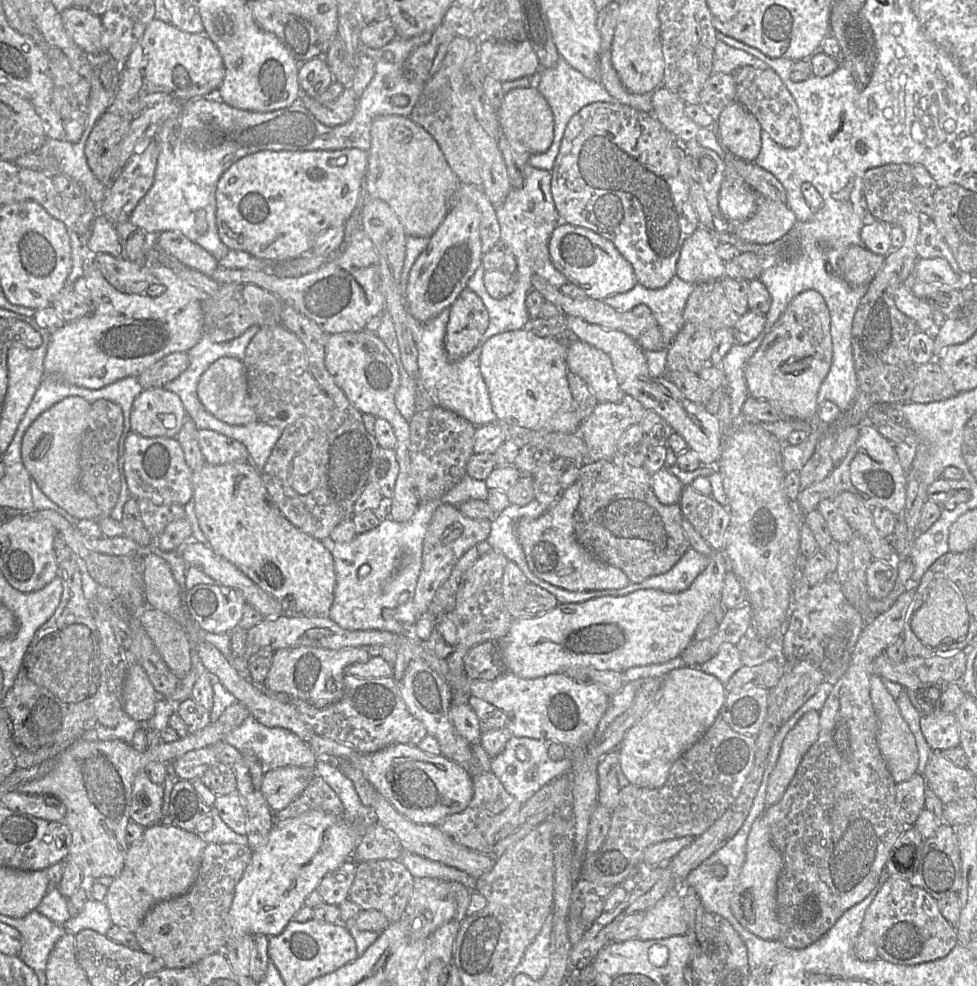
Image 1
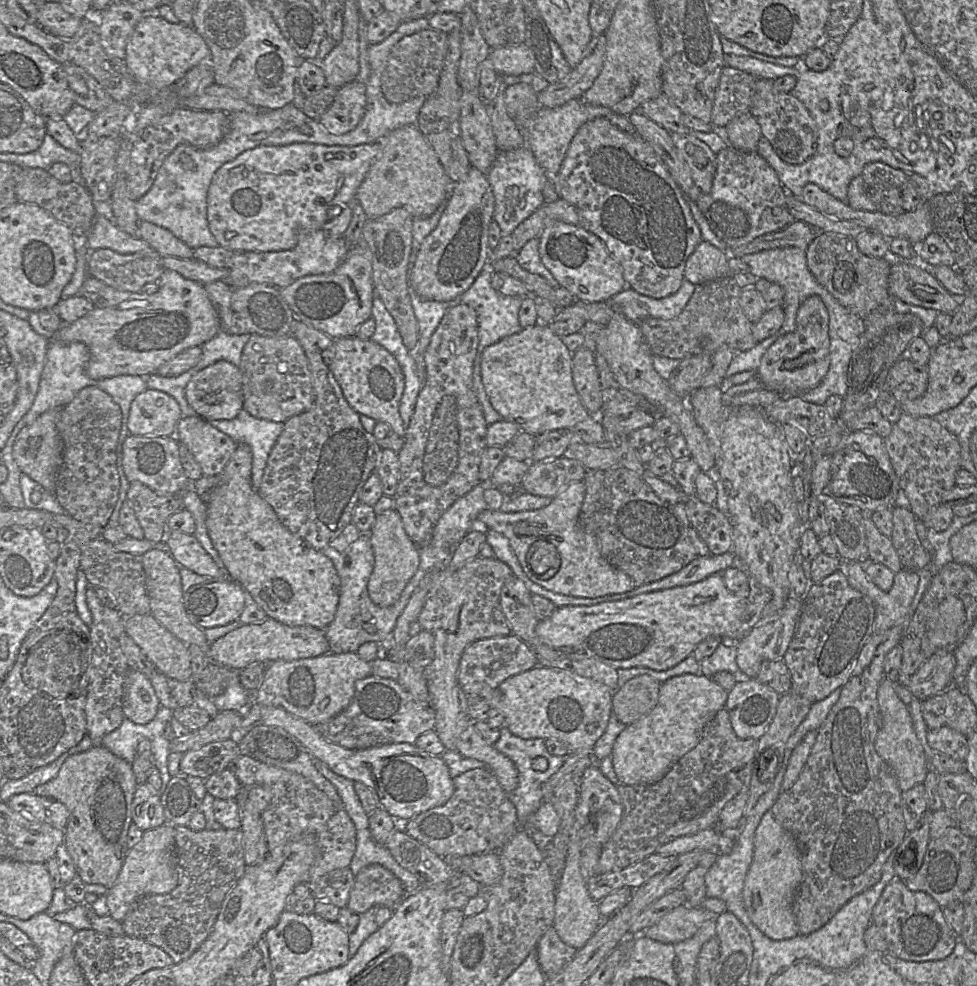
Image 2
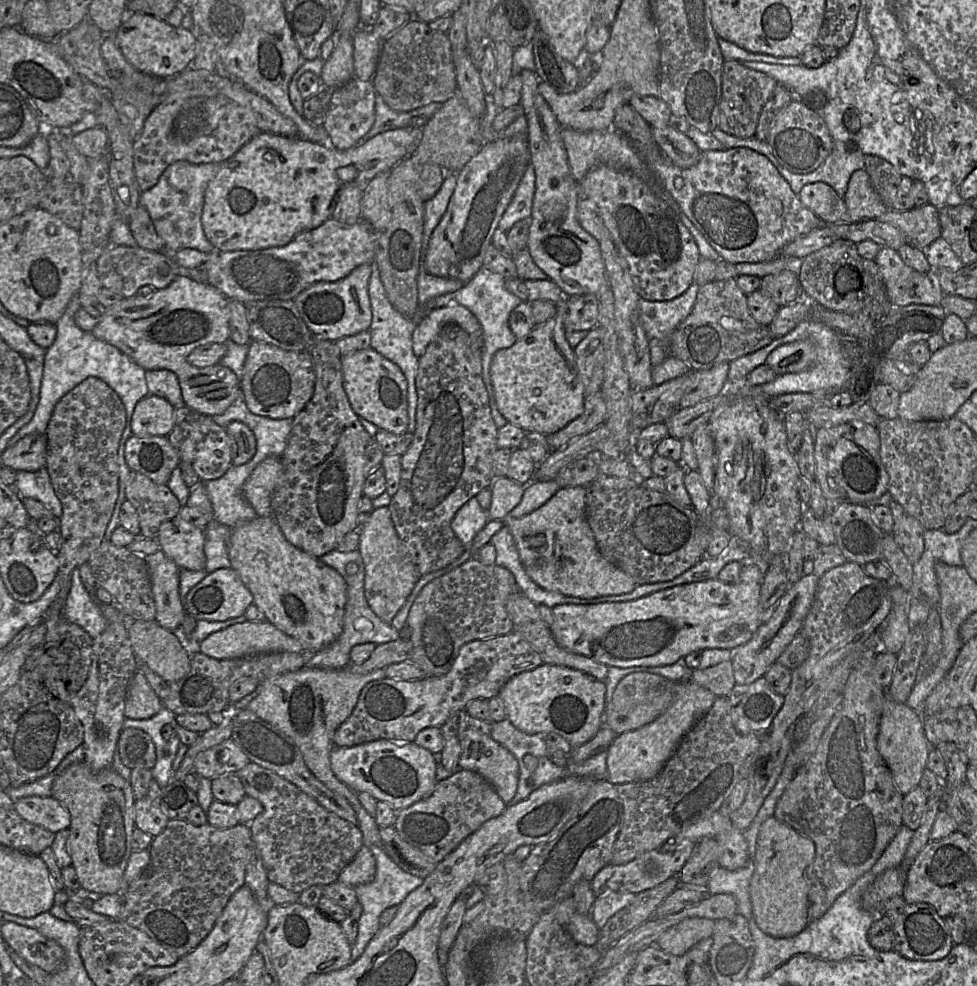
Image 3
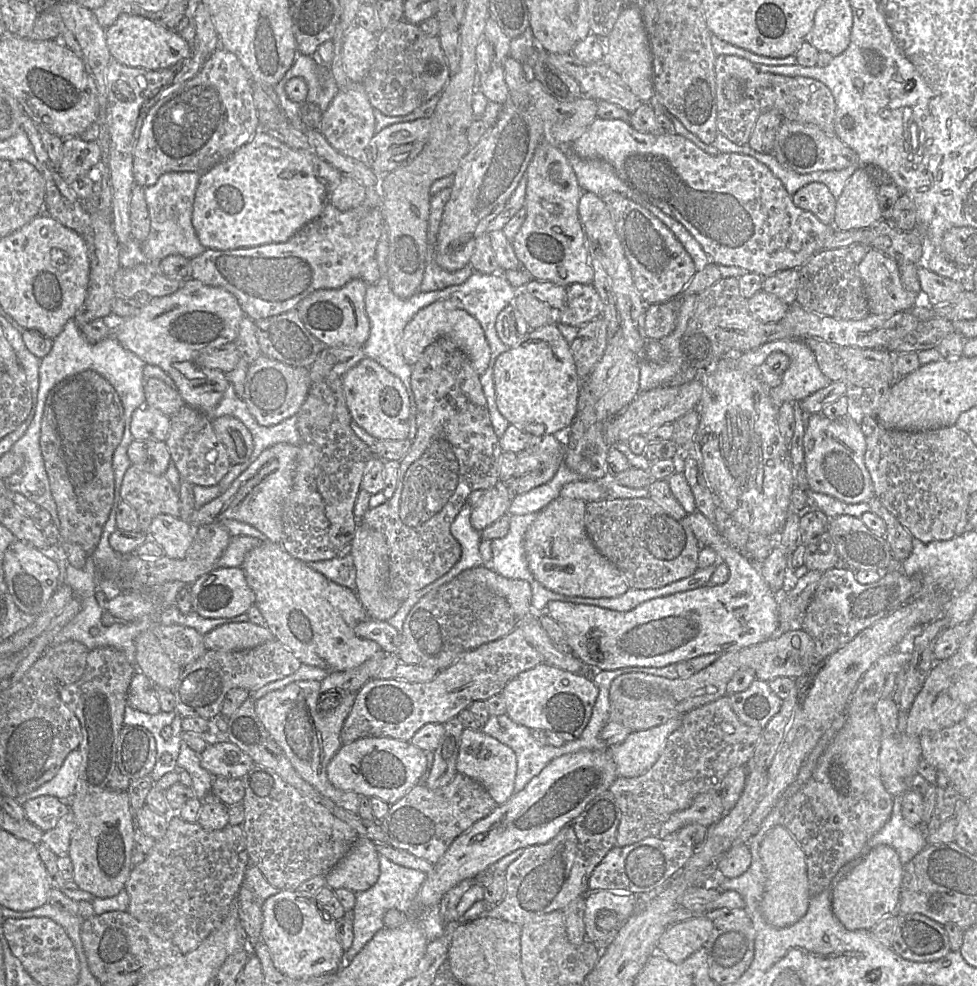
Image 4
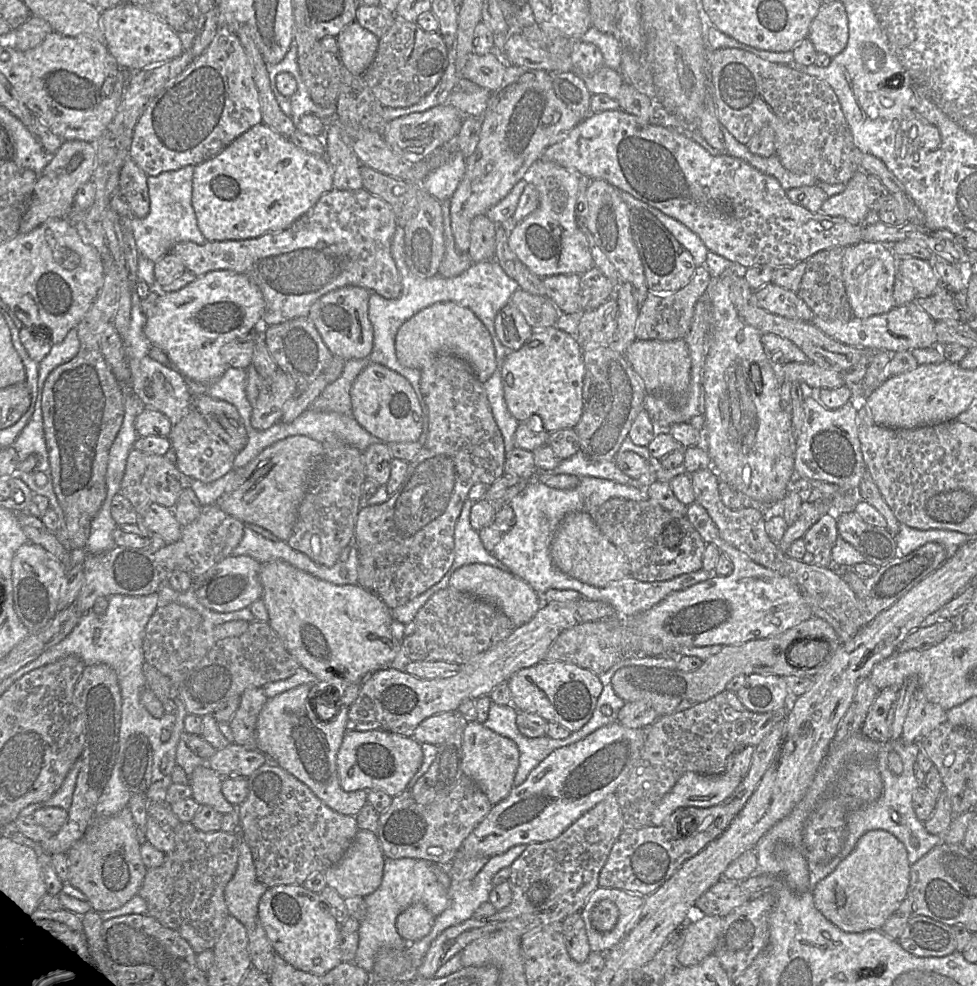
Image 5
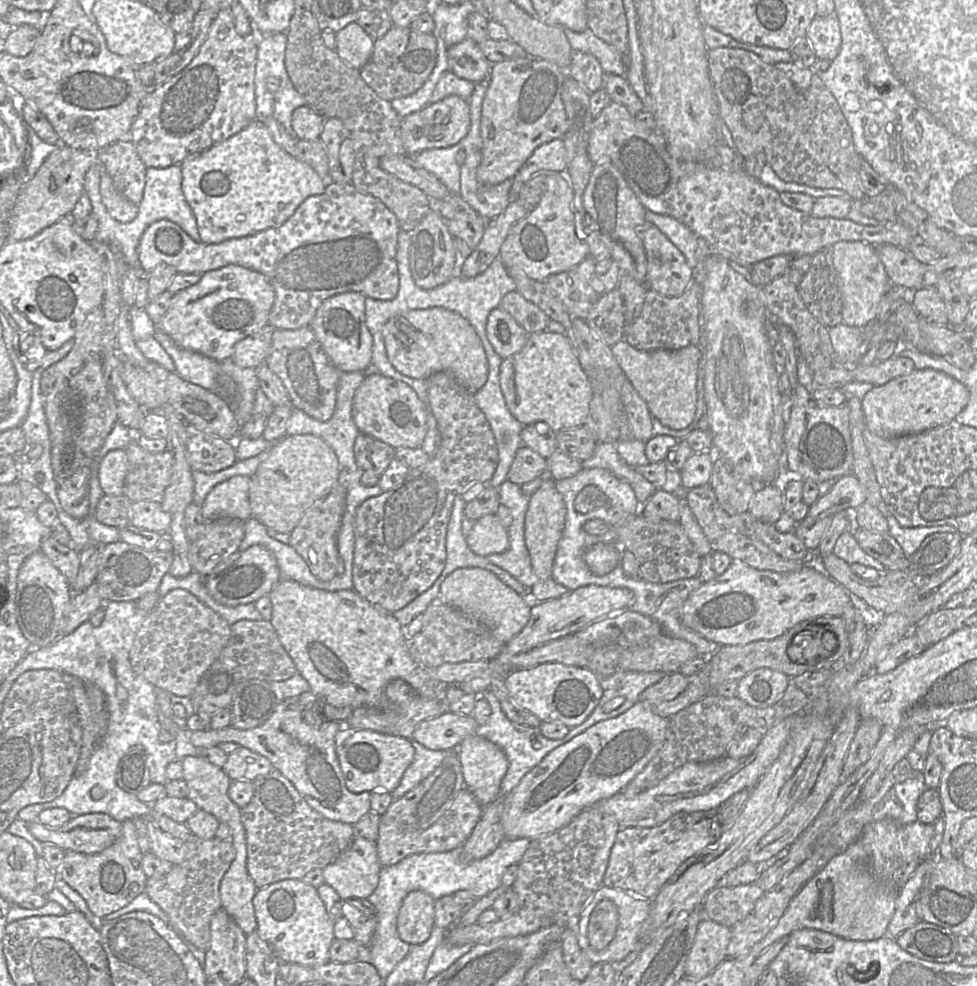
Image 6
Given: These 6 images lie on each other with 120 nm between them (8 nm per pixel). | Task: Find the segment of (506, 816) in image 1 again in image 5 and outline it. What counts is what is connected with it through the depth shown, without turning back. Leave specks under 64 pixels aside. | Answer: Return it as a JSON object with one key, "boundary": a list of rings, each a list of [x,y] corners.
{"boundary":[[[462,775],[456,786],[443,799],[429,805],[418,804],[411,789],[393,797],[389,808],[379,815],[377,836],[385,858],[412,858],[449,865],[457,851],[488,815],[493,805],[480,786]]]}

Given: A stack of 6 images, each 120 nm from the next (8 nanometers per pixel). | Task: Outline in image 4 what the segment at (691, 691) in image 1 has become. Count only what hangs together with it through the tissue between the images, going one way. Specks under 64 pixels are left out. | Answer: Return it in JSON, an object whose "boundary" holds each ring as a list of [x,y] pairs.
{"boundary":[[[682,716],[660,725],[632,731],[626,739],[610,747],[618,777],[636,777],[646,773],[657,761],[669,736],[682,724]]]}

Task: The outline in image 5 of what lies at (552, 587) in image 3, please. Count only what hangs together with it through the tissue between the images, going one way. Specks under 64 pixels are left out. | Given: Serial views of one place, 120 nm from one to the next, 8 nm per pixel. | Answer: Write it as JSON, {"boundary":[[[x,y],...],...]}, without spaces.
{"boundary":[[[572,512],[561,521],[550,546],[554,565],[563,573],[595,587],[604,587],[631,574],[627,556],[599,530],[587,512]]]}

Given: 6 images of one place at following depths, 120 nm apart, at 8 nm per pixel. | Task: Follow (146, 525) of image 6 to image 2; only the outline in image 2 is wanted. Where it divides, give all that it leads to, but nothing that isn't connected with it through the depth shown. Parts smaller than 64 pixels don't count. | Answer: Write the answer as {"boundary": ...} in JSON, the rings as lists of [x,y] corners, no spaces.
{"boundary":[[[170,532],[165,537],[169,553],[176,562],[192,572],[213,579],[229,578],[225,568],[219,568],[197,538],[182,532]]]}

